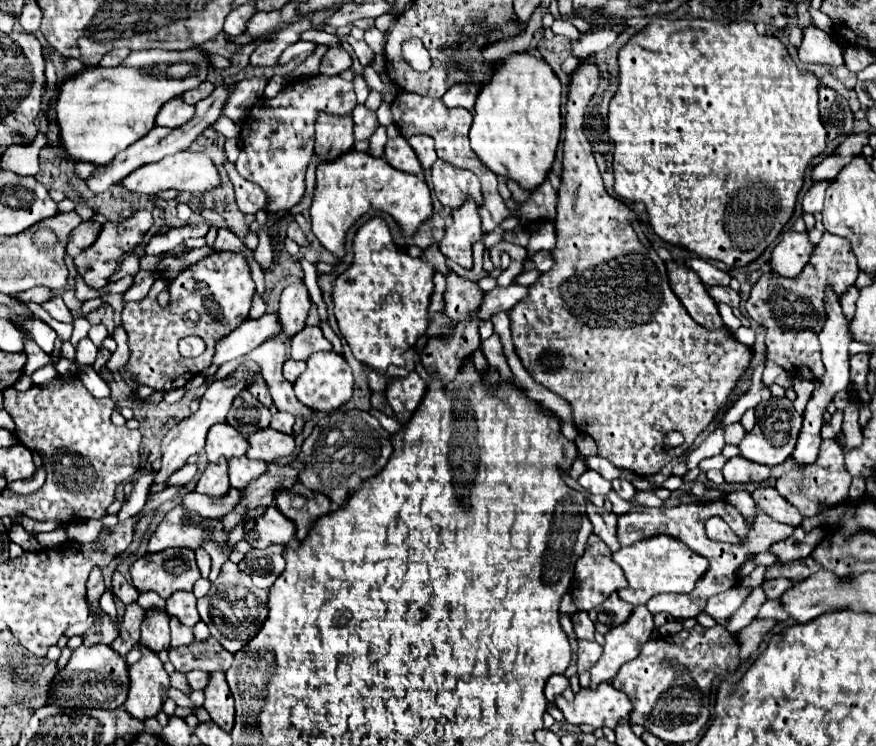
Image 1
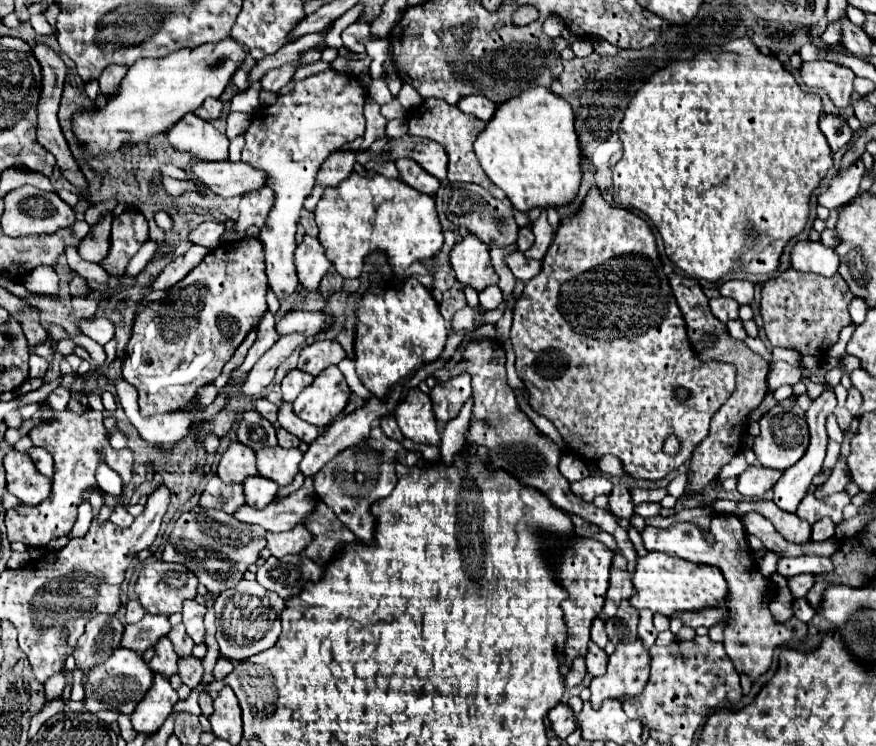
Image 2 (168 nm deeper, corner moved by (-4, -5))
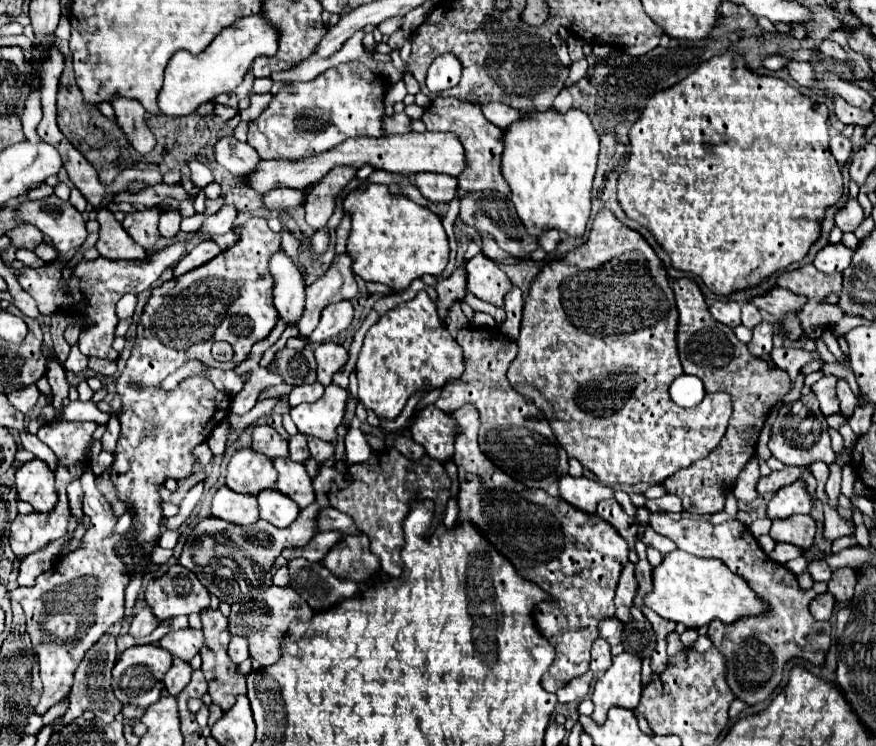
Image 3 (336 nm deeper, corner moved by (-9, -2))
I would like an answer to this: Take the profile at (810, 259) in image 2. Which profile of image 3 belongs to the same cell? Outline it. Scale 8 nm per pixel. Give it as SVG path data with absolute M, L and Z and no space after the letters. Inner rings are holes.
M841 243L827 245L817 253L813 265L823 273L843 273L849 267L851 257L853 257L853 251L847 249L845 245L841 245Z

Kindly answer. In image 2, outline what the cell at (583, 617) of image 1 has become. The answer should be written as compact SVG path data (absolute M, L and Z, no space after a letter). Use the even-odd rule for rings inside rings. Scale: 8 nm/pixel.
M596 618L596 620L592 622L592 642L598 644L600 648L604 648L606 642L608 642L606 632L604 632L604 622L602 622L600 618Z

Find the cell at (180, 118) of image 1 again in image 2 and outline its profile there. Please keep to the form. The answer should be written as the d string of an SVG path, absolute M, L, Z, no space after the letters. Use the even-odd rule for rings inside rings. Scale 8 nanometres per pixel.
M196 114L180 118L180 122L166 132L166 138L176 150L188 152L198 160L214 162L228 158L228 138Z

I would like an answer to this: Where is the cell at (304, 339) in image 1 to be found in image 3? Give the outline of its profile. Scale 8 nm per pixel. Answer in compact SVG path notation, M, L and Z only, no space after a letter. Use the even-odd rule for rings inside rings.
M321 343L315 349L315 359L317 359L317 381L327 387L331 383L331 377L347 363L349 355L347 349L343 349L337 343Z

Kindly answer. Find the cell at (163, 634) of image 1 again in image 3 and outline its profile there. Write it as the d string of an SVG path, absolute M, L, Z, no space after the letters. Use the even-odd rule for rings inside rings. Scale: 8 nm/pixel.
M175 657L173 659L173 667L165 675L165 689L171 695L177 697L187 687L189 679L191 679L191 667L189 667L189 663L185 663L183 659Z

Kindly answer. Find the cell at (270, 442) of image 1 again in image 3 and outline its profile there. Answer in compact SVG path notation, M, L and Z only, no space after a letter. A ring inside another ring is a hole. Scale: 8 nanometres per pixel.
M275 459L273 467L279 473L277 489L283 495L291 497L299 505L299 509L305 509L307 505L313 503L315 499L313 481L301 463L293 463L291 459Z

